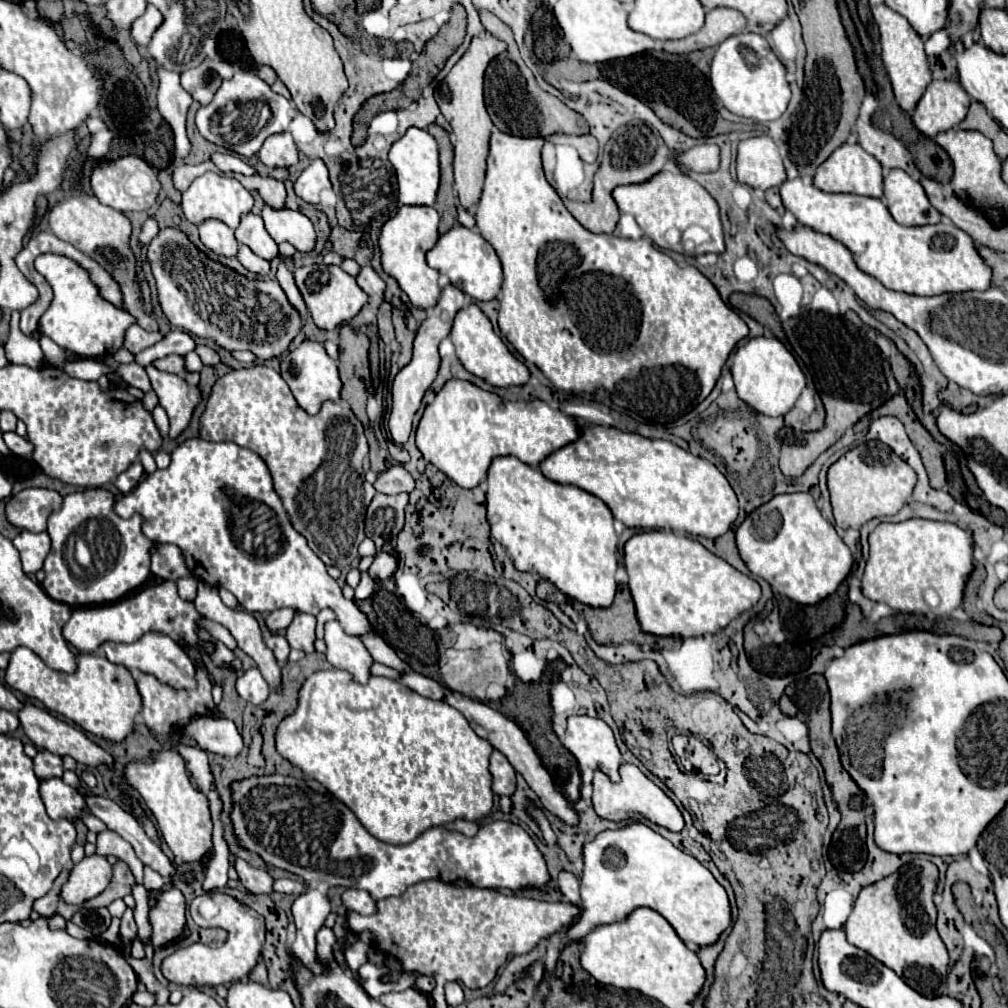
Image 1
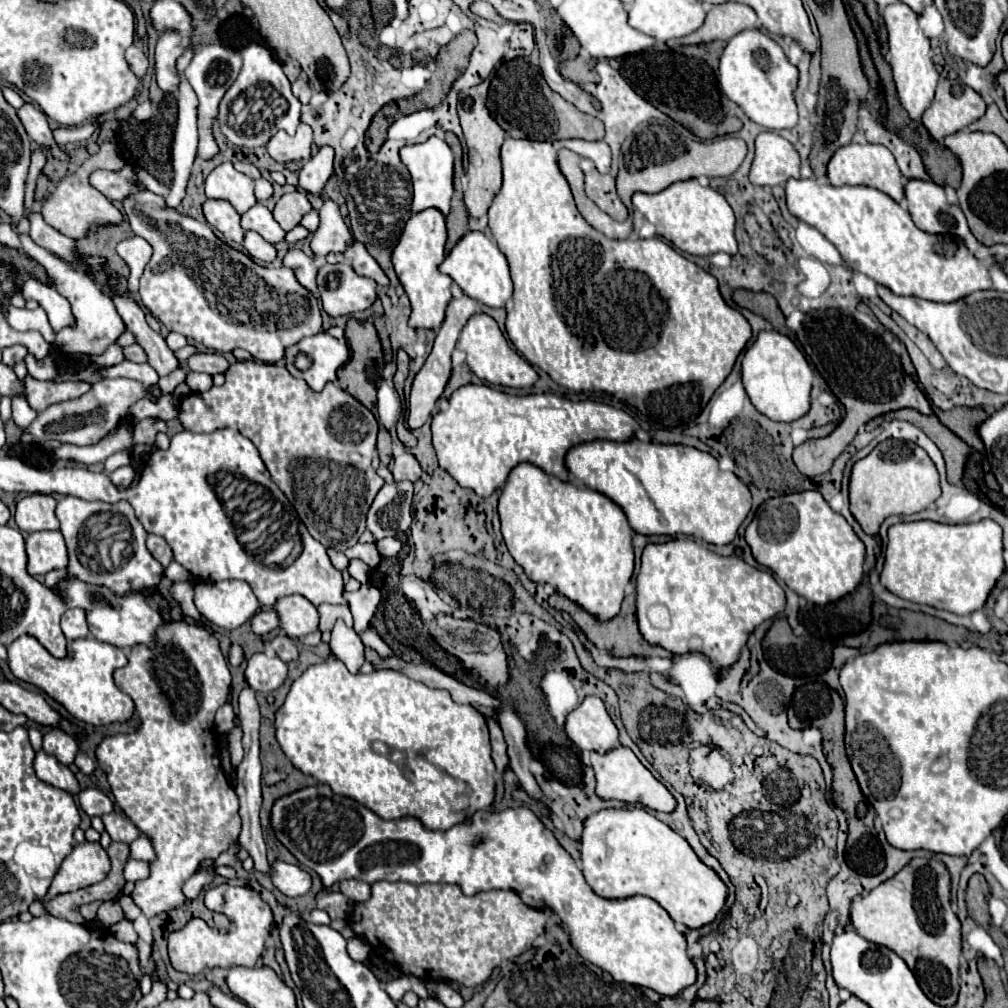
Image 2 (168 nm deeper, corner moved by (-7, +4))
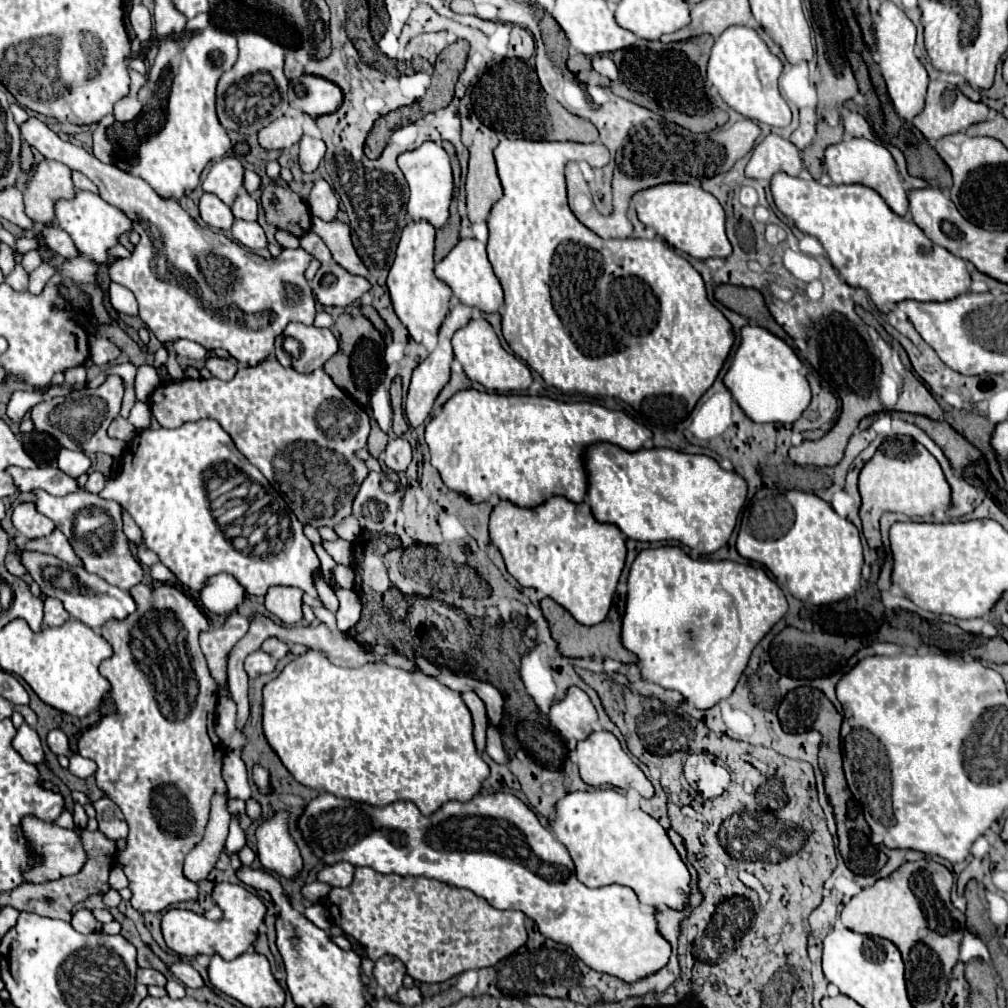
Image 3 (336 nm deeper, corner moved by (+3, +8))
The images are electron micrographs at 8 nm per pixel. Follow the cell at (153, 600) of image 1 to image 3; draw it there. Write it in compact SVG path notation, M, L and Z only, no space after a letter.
M46 597L44 601L44 623L48 627L58 627L64 621L68 621L68 611L62 607L62 603L54 597Z

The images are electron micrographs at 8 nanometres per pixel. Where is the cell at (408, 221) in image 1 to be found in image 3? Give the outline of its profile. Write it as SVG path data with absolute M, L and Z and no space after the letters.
M426 221L408 225L402 231L402 237L396 249L396 259L388 275L388 289L390 289L394 311L416 343L422 341L424 333L432 333L432 335L438 333L444 317L450 311L450 299L452 299L450 287L442 283L440 279L436 279L434 275L434 259L432 259L434 231L436 229Z

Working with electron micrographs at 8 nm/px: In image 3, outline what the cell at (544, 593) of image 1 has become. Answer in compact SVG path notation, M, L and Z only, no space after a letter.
M548 597L540 601L540 609L542 609L546 621L550 623L552 639L558 643L558 651L560 651L564 657L584 657L584 655L586 655L586 657L588 657L588 655L590 655L590 657L594 657L594 655L598 657L600 651L602 651L602 657L600 657L600 659L612 657L612 659L616 659L616 661L620 661L620 663L636 661L636 657L634 657L630 651L626 651L626 649L622 647L622 643L620 643L620 627L622 627L620 617L604 619L604 621L598 623L598 625L586 627L586 625L576 623L574 617L572 617L564 607L560 607L556 601L552 601L552 599L548 599Z

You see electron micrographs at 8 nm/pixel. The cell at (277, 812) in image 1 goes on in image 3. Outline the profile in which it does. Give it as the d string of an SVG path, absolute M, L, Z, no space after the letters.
M322 793L304 809L304 815L300 817L300 829L314 855L328 865L350 861L354 867L366 865L378 873L430 877L448 885L470 889L496 909L518 909L538 925L538 931L542 931L544 937L574 949L574 953L590 969L620 977L626 983L634 983L650 973L656 973L668 963L670 945L658 933L654 915L640 909L636 893L630 887L616 883L598 889L590 889L580 883L574 873L574 861L566 847L554 839L554 835L518 797L510 793L476 795L468 803L448 801L428 817L422 815L410 801L372 807Z

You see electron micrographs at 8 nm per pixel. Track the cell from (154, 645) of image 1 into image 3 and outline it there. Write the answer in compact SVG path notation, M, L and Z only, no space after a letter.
M24 549L24 551L20 551L20 563L26 567L30 577L40 585L40 591L46 597L60 599L64 609L74 619L82 621L84 625L92 627L94 631L98 631L108 619L126 619L136 609L136 603L134 603L134 599L130 597L128 591L122 591L122 589L106 583L104 579L100 579L98 575L88 573L82 567L68 565L68 563L60 561L58 557L54 557L54 555Z

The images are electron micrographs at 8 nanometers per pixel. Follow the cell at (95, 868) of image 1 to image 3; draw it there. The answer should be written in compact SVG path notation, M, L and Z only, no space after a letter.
M28 815L26 819L22 819L22 831L26 835L26 841L30 843L30 849L38 857L42 857L34 867L30 867L30 871L26 871L26 881L44 883L44 881L68 877L68 875L78 873L82 865L86 863L86 851L74 829L62 829L56 823L46 823L42 819L34 819L32 815Z

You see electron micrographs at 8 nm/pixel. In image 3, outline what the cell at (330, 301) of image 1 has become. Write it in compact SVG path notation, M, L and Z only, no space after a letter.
M332 263L318 269L316 277L310 281L310 287L322 305L346 307L370 291L372 285L364 277L350 275L338 263Z

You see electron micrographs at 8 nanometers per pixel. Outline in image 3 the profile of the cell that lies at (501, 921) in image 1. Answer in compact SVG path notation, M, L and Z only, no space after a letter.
M356 867L350 887L330 889L330 893L326 895L326 907L332 915L334 925L338 925L348 937L356 939L366 949L366 955L372 961L380 959L382 955L394 955L406 965L408 975L414 981L424 983L440 983L468 969L492 967L502 957L514 953L526 943L526 915L522 911L494 909L492 905L488 905L486 899L468 889L450 887L448 883L428 877L384 875L374 871L372 867Z

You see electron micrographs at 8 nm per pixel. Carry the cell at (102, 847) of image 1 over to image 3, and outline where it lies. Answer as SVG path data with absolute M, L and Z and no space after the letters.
M102 797L94 803L94 809L96 809L96 819L98 819L98 825L100 825L100 831L112 839L112 841L118 841L118 839L126 839L128 835L128 825L124 821L124 815L120 811L120 807L108 799L108 797Z

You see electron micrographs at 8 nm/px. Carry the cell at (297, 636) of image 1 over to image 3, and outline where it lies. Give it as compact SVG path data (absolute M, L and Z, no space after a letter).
M270 587L264 605L272 615L282 619L284 625L294 625L302 619L302 591L296 587Z

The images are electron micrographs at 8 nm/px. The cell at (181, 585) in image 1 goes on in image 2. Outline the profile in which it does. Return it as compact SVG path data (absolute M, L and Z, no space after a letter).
M172 561L166 569L164 569L164 575L170 579L170 581L188 581L192 585L196 585L200 579L192 579L192 575L188 575L188 571L184 571L184 567L180 567L180 563Z

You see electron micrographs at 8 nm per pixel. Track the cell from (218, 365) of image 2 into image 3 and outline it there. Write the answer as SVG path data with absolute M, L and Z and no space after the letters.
M208 357L206 359L206 369L218 379L232 379L238 371L238 367L234 367L232 361L220 359L220 357Z

